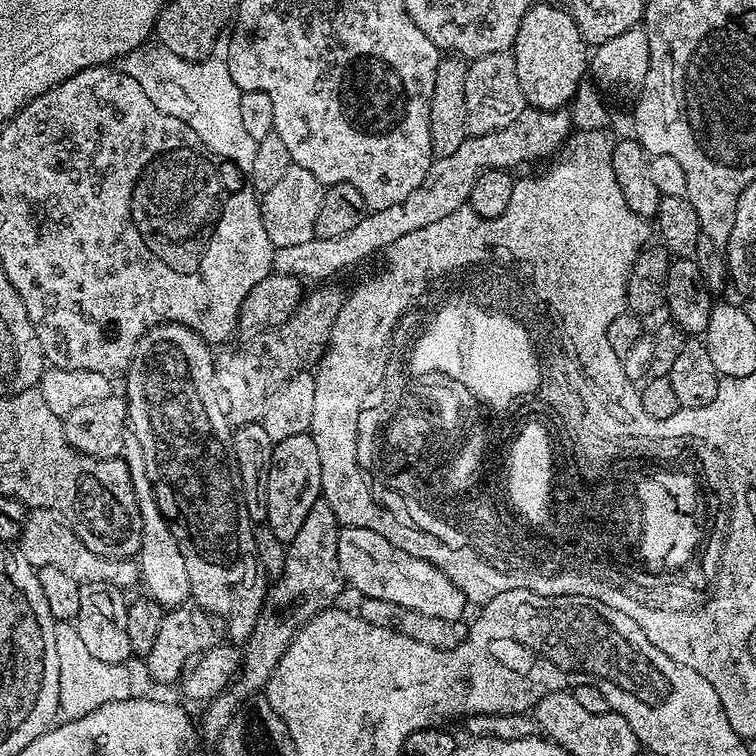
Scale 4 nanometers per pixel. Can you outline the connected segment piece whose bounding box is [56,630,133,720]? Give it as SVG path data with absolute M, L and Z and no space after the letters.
M75 631L61 635L56 641L60 655L60 711L64 720L77 720L98 706L115 700L127 700L133 695L132 680L123 663L111 664L90 656Z

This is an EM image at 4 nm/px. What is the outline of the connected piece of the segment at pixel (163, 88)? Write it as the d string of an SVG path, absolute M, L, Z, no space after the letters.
M141 46L123 57L122 70L146 90L146 98L154 102L162 114L182 118L194 134L214 154L236 165L241 172L248 174L254 164L256 141L250 138L242 123L240 88L230 78L230 70L223 59L209 58L202 61L178 58L170 50L159 46Z

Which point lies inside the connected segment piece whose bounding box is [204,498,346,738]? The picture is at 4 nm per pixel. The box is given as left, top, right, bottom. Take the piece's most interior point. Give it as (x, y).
(312, 578)

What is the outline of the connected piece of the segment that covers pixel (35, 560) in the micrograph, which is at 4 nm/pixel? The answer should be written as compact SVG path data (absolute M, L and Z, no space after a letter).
M34 508L25 515L24 527L20 529L18 537L18 548L33 568L57 567L77 582L115 586L123 590L127 584L137 583L138 580L138 564L135 559L99 556L97 552L91 552L53 508Z

